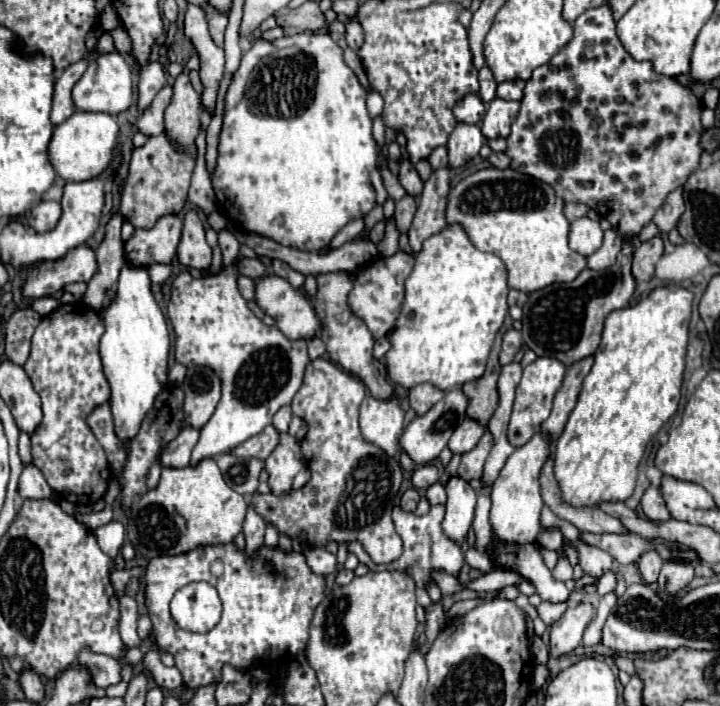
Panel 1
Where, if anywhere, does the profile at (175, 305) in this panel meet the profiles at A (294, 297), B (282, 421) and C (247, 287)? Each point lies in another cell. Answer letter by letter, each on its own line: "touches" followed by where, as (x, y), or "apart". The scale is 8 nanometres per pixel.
A: touches (287, 336)
B: touches (277, 411)
C: touches (239, 290)

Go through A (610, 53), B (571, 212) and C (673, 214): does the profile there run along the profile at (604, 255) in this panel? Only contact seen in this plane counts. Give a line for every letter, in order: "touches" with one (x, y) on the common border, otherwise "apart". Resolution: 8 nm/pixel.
A: touches (618, 235)
B: apart
C: apart

